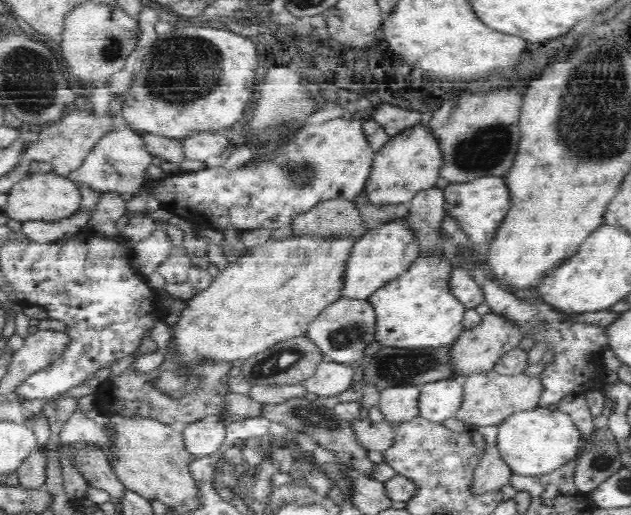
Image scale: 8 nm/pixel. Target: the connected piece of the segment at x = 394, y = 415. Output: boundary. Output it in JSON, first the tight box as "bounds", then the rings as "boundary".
{"bounds":[379,385,422,421],"boundary":[[[392,385],[382,389],[379,409],[386,416],[385,421],[408,421],[419,413],[422,387],[419,385]]]}

